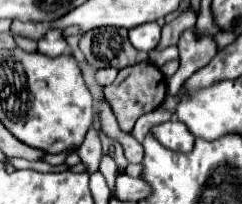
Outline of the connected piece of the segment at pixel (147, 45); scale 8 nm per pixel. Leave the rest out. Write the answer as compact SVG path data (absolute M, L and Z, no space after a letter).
M145 23L129 29L129 41L139 51L153 51L161 37L161 27L157 23Z

